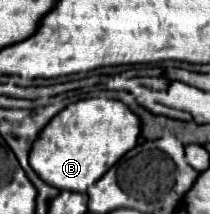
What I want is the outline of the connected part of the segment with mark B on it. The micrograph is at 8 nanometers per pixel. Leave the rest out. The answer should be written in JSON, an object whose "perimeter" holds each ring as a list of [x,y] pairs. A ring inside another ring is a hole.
{"perimeter":[[[82,99],[60,111],[34,141],[30,151],[30,167],[38,177],[60,191],[86,193],[126,151],[134,149],[142,123],[118,99]]]}

